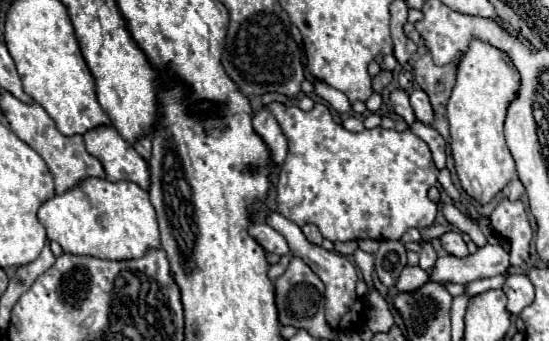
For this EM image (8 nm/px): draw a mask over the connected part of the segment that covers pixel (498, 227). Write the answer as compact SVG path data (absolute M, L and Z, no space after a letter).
M503 197L499 205L493 209L491 217L491 227L511 243L511 265L519 267L529 259L529 247L533 239L533 229L527 221L525 205L521 199L511 201Z

